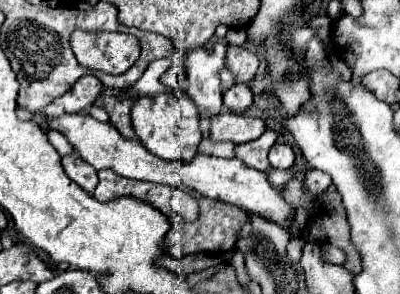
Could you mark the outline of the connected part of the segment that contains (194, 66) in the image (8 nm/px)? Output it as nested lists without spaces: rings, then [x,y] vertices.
[[[214,43],[212,51],[206,47],[188,51],[184,63],[188,67],[188,89],[186,93],[192,97],[196,107],[206,111],[206,117],[214,117],[222,107],[222,89],[218,71],[226,65],[226,45]]]

